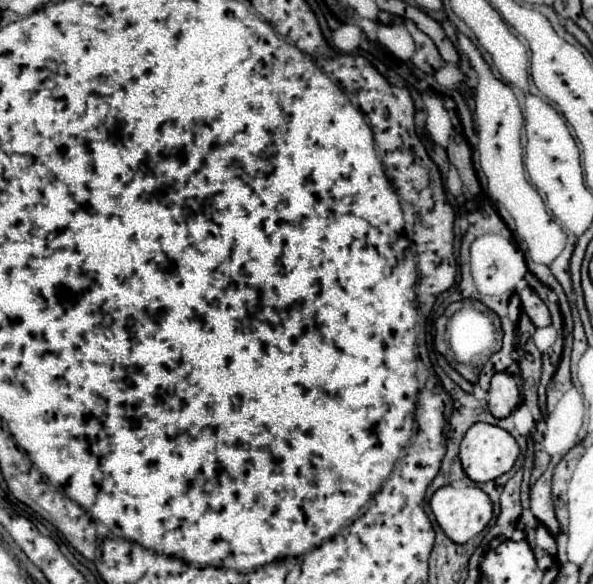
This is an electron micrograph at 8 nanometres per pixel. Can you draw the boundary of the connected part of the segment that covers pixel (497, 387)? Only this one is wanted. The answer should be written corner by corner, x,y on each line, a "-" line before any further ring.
497,372
491,378
487,402
489,402
489,410
495,418
505,418
513,412
513,408
519,404
519,388
511,374

